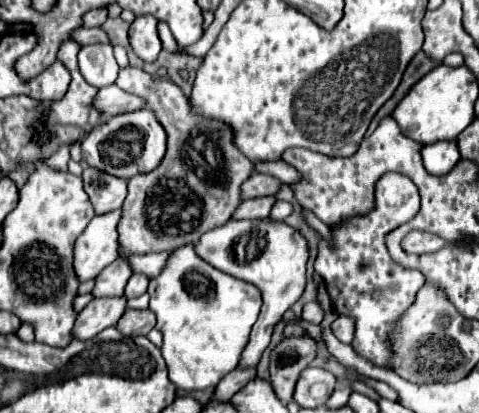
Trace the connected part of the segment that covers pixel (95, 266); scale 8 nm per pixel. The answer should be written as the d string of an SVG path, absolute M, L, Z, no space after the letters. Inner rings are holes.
M121 210L95 216L73 246L73 268L79 282L95 278L103 268L117 260L117 222Z

